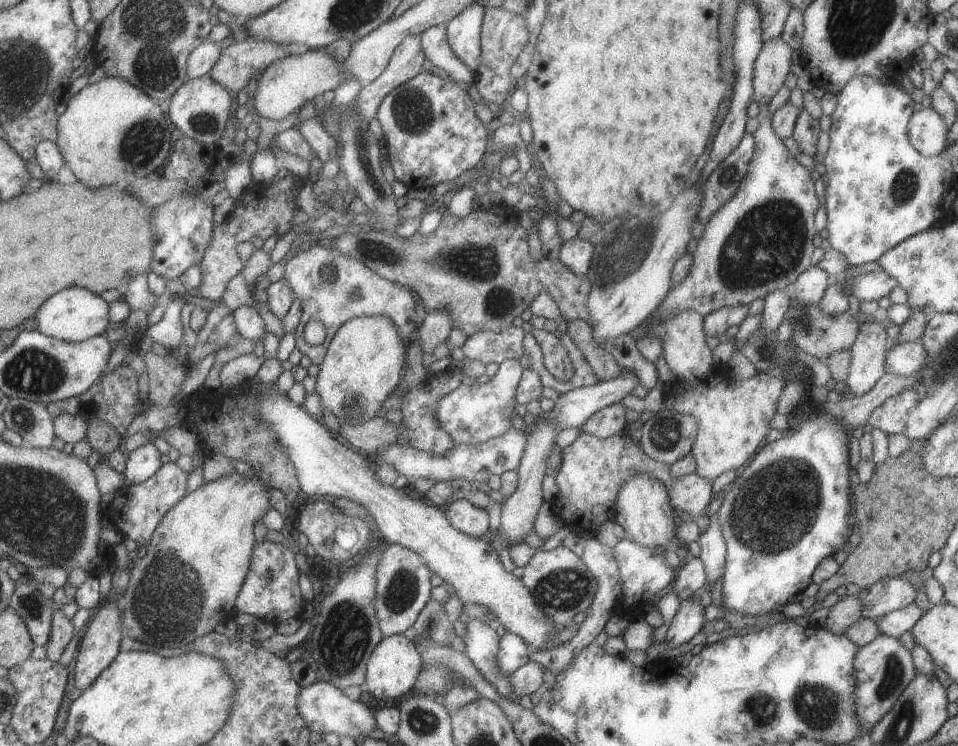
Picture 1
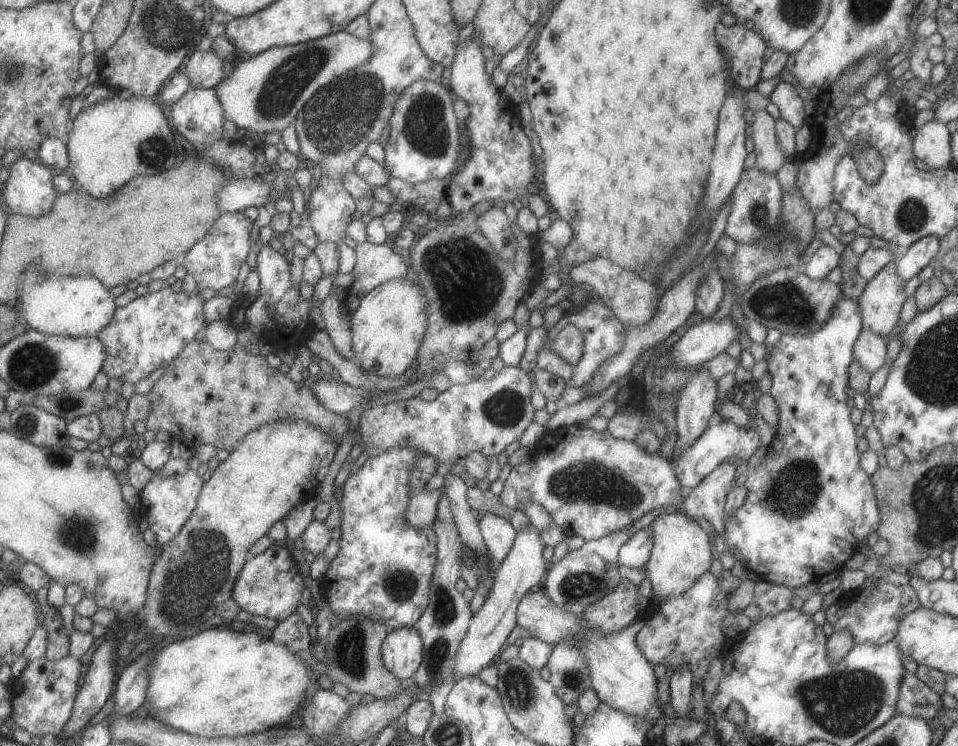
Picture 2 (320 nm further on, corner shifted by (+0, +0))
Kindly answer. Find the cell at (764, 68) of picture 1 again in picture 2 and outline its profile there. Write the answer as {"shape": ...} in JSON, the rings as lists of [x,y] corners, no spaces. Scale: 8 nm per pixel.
{"shape":[[[764,109],[754,110],[754,121],[751,126],[754,167],[764,173],[775,176],[775,172],[788,163],[788,159],[778,145],[773,119]]]}

